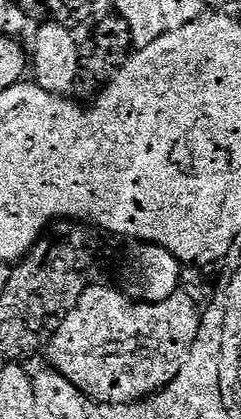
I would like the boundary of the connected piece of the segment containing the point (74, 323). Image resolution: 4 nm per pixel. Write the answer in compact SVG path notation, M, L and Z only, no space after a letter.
M94 287L94 294L85 291L76 308L58 322L50 342L48 362L59 373L70 376L74 369L84 368L84 350L120 350L124 344L120 338L116 340L116 336L128 336L128 350L144 350L144 346L152 350L152 334L186 334L193 330L195 322L193 300L187 295L173 297L161 307L130 306L130 302L122 302L118 294L106 294L106 290Z

